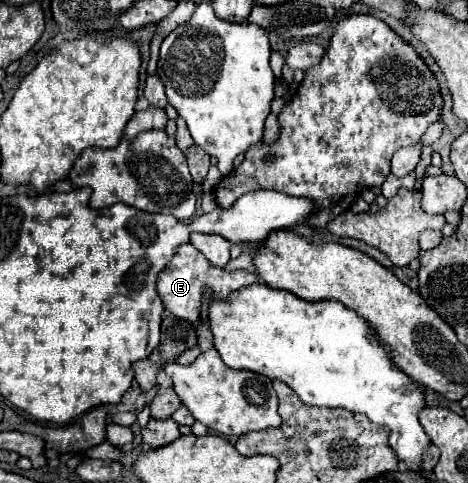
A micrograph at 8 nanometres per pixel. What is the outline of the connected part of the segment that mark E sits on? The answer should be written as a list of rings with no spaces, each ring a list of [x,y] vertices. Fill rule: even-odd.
[[[190,243],[180,245],[172,257],[172,261],[164,267],[164,271],[160,271],[160,277],[156,279],[156,291],[160,293],[162,305],[166,311],[170,311],[172,315],[186,319],[190,323],[198,323],[200,321],[200,307],[202,307],[202,287],[212,287],[212,295],[216,299],[228,299],[228,295],[232,295],[234,291],[256,283],[258,277],[254,273],[248,271],[232,271],[226,273],[220,267],[214,267],[208,263],[208,259],[196,251]]]

